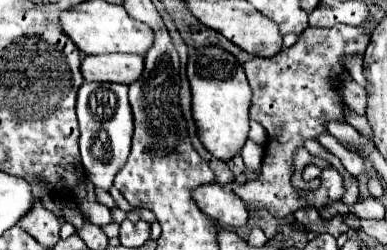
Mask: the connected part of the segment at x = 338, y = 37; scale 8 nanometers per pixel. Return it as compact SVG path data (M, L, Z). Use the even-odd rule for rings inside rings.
M343 23L327 29L307 27L291 49L283 49L273 59L253 57L243 63L253 89L249 117L267 129L267 147L259 177L243 185L233 185L233 191L245 203L261 203L271 215L283 219L303 207L313 207L323 213L327 205L343 199L345 181L335 167L321 169L321 185L317 189L293 187L293 153L303 147L307 139L317 139L325 133L329 121L345 123L341 79L347 75L347 69L341 59L347 55L363 55L369 45L369 37L369 29Z

